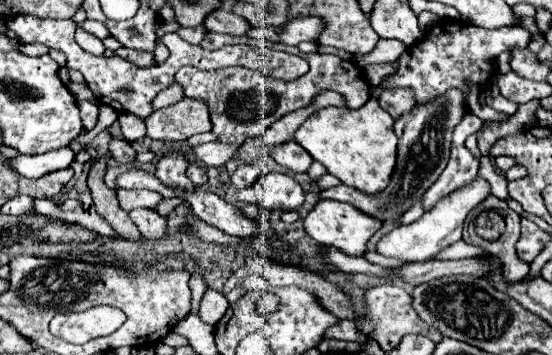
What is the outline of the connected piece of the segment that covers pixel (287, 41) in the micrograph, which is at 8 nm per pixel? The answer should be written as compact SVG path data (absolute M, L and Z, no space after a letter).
M296 19L296 23L288 23L288 31L275 31L275 27L264 29L264 39L274 43L297 46L300 41L316 41L320 33L320 23L316 19Z

